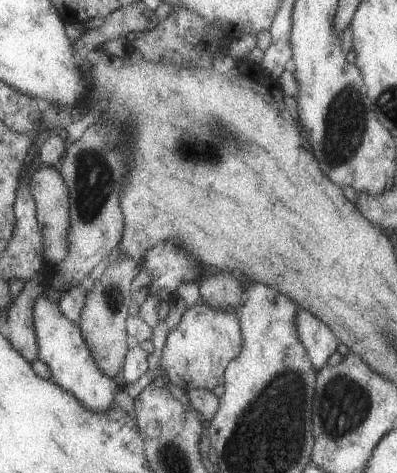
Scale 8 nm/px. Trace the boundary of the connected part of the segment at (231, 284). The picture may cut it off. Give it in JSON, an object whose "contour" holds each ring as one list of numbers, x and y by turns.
{"contour":[[222,272,219,274,211,274,206,278,201,278,197,281,198,294,203,304,207,304,209,308,215,308,215,310,221,310,221,312,236,312,240,304,242,303,241,282,236,280,238,273]]}

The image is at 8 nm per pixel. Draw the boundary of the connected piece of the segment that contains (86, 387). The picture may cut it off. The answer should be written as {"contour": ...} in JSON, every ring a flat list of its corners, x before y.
{"contour":[[44,291,35,300,35,304,31,308,34,334,38,346,37,356,49,366,51,380,57,386,63,388,63,390,67,390,73,394,81,402,81,406,85,406,91,412,105,412,107,408,111,408,115,404,113,396,115,396,120,387,115,384,113,378,105,376,97,368,89,352,89,348,87,348,87,344,83,340,79,327,76,323,65,318,64,314,61,314,57,303,55,300,49,300,45,296]]}

